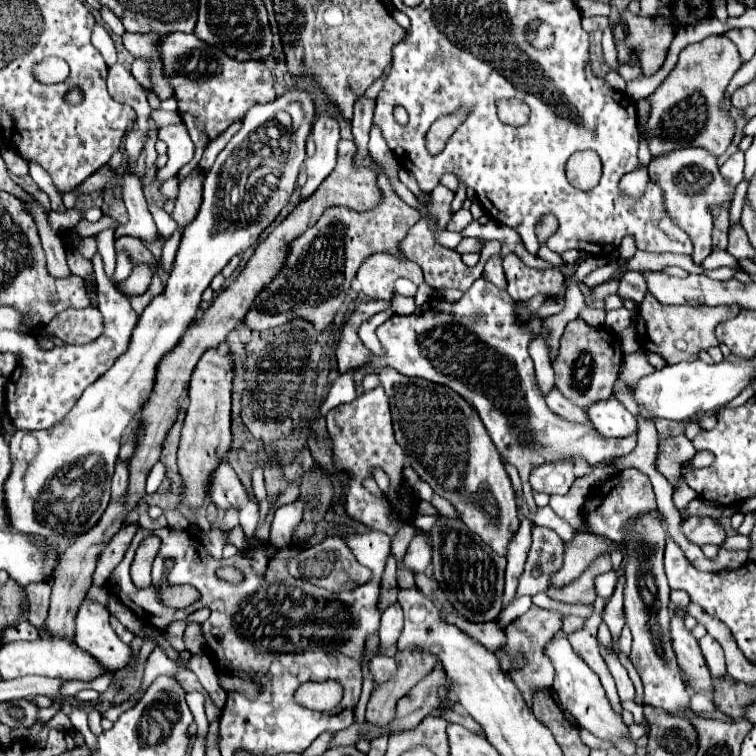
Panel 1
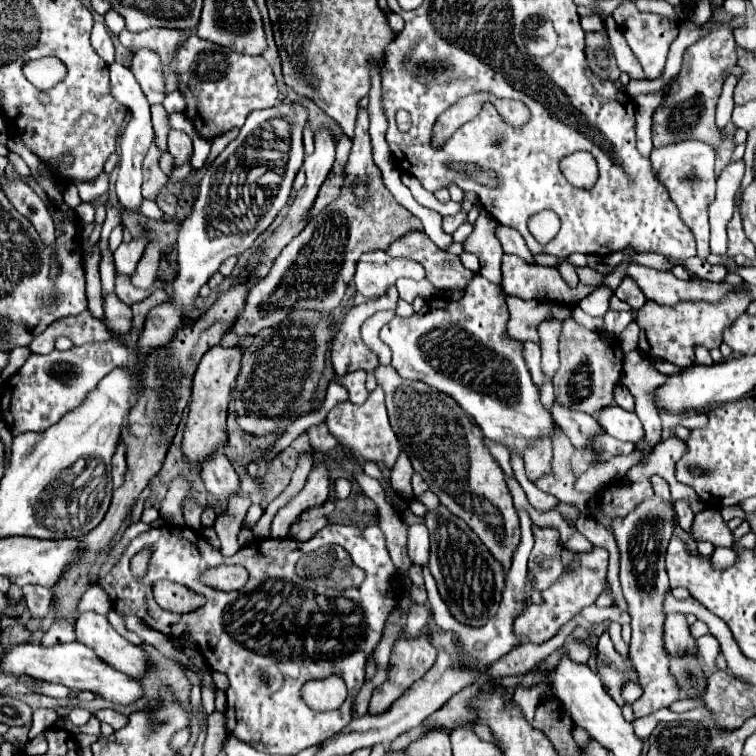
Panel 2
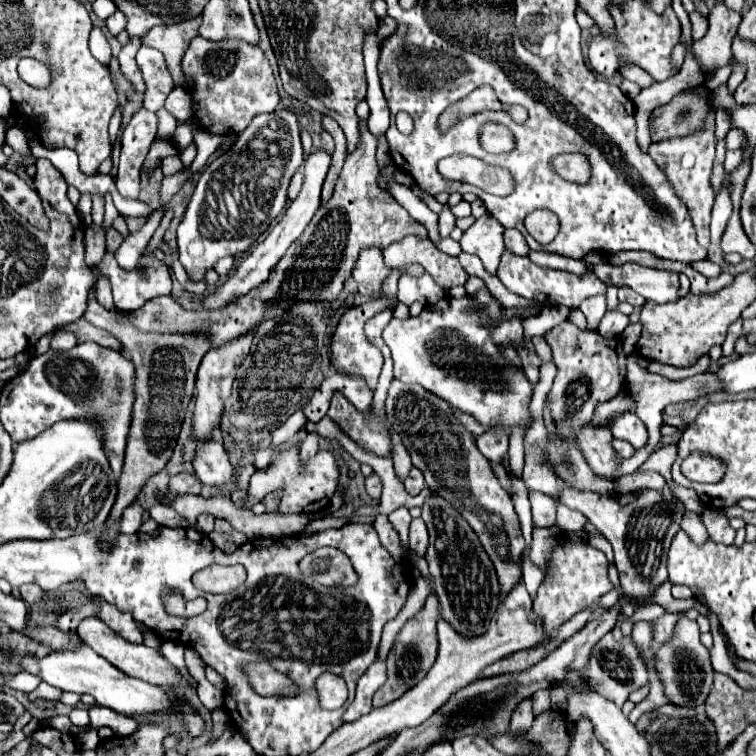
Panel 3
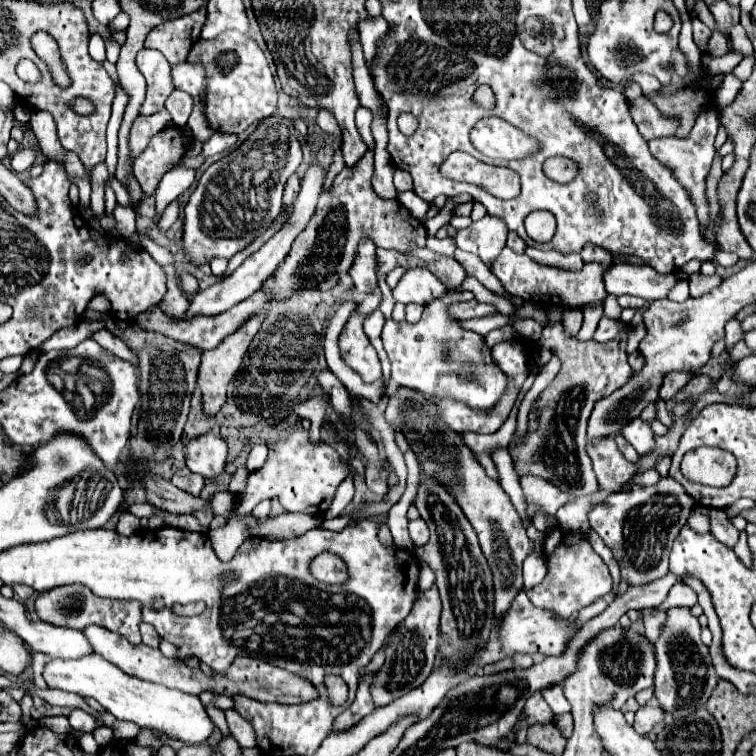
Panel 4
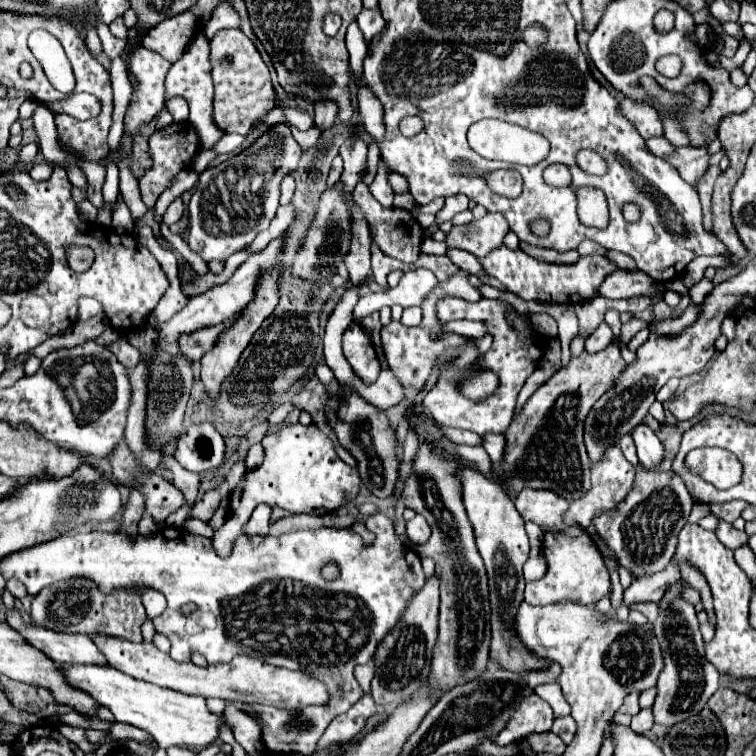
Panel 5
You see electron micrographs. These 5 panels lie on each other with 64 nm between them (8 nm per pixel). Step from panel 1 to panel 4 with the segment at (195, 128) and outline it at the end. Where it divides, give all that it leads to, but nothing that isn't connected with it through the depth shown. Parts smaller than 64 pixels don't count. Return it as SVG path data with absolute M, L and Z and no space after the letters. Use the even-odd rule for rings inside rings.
M236 30L222 32L214 40L198 40L190 54L190 60L200 60L206 66L208 76L208 122L216 132L242 134L254 122L268 118L276 112L276 84L268 68L268 62L258 44Z

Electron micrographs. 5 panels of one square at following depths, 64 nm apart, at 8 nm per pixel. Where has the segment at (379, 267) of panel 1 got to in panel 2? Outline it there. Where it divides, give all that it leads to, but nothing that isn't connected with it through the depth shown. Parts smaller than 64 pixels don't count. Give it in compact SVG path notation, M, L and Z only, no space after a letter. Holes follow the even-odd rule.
M376 250L376 252L366 252L360 256L354 282L356 290L366 296L366 298L378 298L382 296L390 284L394 284L398 278L412 278L412 280L422 280L424 278L424 268L422 264L416 264L414 260L404 260L404 258L390 258L386 252Z

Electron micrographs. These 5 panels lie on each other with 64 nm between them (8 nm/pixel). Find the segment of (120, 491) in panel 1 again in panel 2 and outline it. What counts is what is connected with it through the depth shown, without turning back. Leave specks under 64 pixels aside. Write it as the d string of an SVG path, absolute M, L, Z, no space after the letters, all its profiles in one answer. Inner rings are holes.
M120 440L120 444L116 446L116 452L112 456L112 474L114 474L114 488L118 488L124 482L124 474L126 474L126 458L124 458L126 446Z

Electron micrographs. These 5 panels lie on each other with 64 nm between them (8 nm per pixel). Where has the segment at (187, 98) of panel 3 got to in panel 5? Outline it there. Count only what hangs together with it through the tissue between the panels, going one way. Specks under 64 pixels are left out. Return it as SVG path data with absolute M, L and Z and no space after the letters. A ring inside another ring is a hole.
M172 98L170 102L168 102L168 108L170 108L170 112L172 112L172 116L174 116L174 122L182 122L182 120L188 120L188 104L186 104L186 100L182 100L182 98Z

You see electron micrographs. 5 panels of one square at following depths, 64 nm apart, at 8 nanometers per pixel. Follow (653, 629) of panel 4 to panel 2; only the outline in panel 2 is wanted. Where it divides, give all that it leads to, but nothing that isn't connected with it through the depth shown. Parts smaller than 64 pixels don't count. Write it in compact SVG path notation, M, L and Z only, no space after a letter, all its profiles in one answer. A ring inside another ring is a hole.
M666 614L664 622L664 648L672 654L684 654L686 650L692 650L694 638L690 636L686 616L684 614Z

